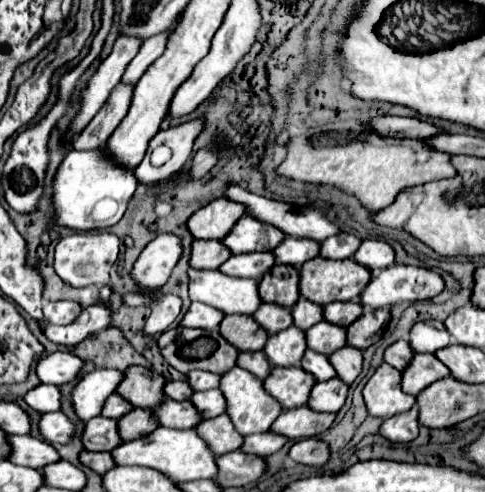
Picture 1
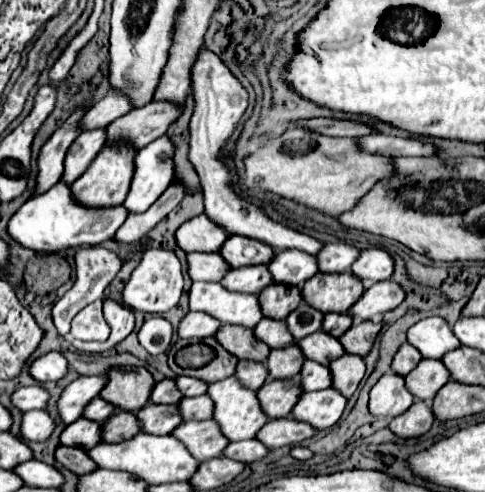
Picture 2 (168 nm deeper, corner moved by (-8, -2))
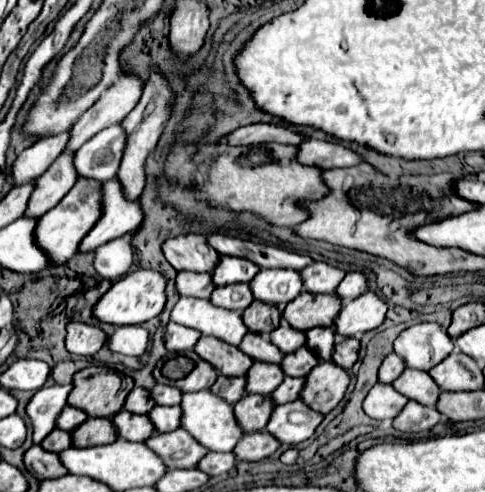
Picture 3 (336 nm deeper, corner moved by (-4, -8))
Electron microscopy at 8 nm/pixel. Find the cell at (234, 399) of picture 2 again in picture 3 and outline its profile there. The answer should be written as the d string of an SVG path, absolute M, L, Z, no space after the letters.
M191 392L191 394L185 394L185 400L181 402L181 408L185 412L183 420L181 420L181 426L191 432L197 442L205 444L209 450L213 452L231 452L237 442L243 438L243 428L239 426L237 418L235 418L235 412L233 412L233 404L229 404L227 400L219 398L217 394L213 392Z

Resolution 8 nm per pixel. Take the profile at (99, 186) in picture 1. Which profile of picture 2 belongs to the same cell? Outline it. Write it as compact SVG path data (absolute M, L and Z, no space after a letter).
M57 182L51 190L41 194L39 198L27 200L7 222L7 234L19 242L21 246L43 252L43 254L55 254L67 248L79 248L79 246L97 246L103 240L113 238L117 228L125 222L127 214L123 206L115 208L85 208L79 206L67 184Z

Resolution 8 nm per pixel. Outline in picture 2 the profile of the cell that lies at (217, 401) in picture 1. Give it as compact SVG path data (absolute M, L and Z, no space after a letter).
M207 394L203 396L193 396L193 398L183 398L179 404L179 414L181 418L187 420L207 420L213 416L213 402Z

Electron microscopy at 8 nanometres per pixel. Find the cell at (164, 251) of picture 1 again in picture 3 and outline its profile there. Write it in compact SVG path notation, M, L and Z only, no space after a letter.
M137 268L135 272L123 276L121 280L117 280L109 292L95 304L93 308L93 316L99 322L107 322L107 324L117 324L117 326L125 326L125 324L143 324L155 316L161 314L161 310L165 308L167 302L167 278L151 268Z

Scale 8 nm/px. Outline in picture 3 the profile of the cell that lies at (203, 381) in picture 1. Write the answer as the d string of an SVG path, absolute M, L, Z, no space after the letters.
M157 384L153 390L153 400L157 404L163 404L163 406L175 406L175 404L181 404L181 398L183 398L183 392L175 386L169 386L169 384Z

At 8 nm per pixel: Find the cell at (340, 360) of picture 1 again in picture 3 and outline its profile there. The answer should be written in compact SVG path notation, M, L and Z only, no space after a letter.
M327 360L313 368L305 380L307 384L299 398L305 400L313 410L329 414L343 400L351 376L347 370L333 364L333 360Z

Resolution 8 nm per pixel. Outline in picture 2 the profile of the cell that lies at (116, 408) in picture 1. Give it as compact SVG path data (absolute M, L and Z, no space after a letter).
M93 398L93 402L89 402L89 406L85 406L85 414L83 418L93 420L93 422L105 422L111 414L115 414L115 406L111 406L109 402L101 400L101 398Z

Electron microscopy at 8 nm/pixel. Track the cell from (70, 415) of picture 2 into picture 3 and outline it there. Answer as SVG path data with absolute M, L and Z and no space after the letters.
M73 384L69 386L49 386L35 392L31 402L27 404L27 414L33 422L33 442L41 444L43 438L55 430L57 418L67 406L67 398L73 390Z

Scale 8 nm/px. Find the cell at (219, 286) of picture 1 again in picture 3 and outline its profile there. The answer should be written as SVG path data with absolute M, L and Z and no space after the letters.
M183 296L171 312L171 320L195 330L201 330L205 336L221 338L229 344L239 346L247 334L243 312L227 310L211 304L211 300Z

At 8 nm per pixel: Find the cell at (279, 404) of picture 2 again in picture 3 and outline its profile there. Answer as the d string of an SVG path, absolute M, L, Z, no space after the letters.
M245 394L237 404L235 404L235 412L237 412L237 422L241 424L241 428L245 428L245 432L259 432L265 430L271 414L273 414L273 400L271 396L261 398L259 394Z

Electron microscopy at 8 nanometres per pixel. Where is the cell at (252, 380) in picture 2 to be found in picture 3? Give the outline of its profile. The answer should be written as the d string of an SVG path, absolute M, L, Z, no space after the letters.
M219 376L217 382L213 384L213 392L225 400L229 400L231 404L239 402L241 396L245 394L245 382L247 378L245 376L239 376L239 378L231 378L231 376Z

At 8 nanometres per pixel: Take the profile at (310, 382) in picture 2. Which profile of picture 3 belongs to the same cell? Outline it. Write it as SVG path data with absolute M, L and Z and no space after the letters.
M287 376L283 380L283 384L271 394L273 402L275 404L287 404L287 402L293 402L299 398L301 390L305 386L305 378L293 378L293 376Z

